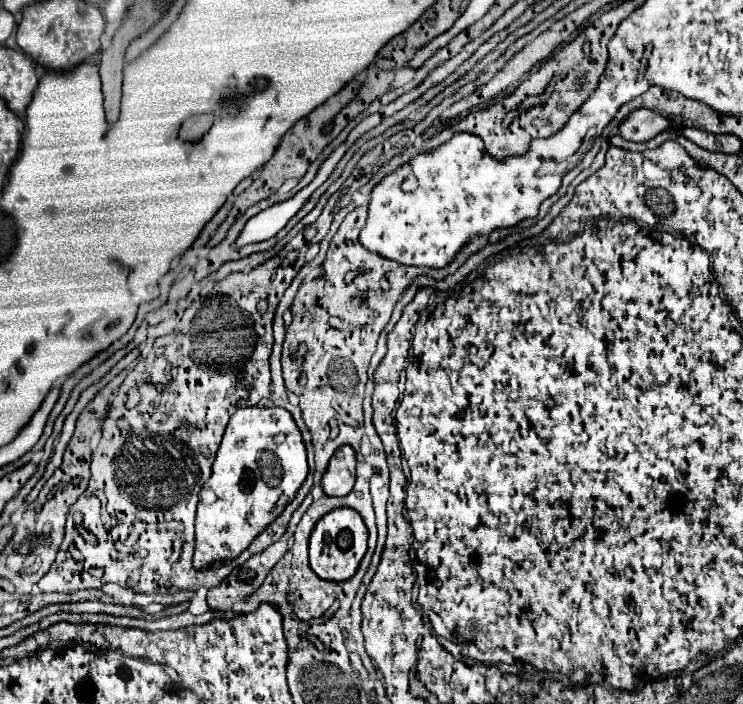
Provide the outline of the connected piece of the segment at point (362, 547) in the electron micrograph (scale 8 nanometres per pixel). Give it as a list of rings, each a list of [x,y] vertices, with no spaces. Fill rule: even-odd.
[[[333,510],[329,514],[325,514],[313,534],[311,534],[311,540],[309,540],[309,562],[311,562],[311,568],[313,572],[321,578],[321,580],[329,580],[329,582],[343,582],[343,580],[349,580],[357,568],[359,568],[359,562],[363,560],[367,552],[367,528],[365,528],[365,522],[363,518],[359,518],[359,514],[355,514],[355,510]],[[343,530],[349,530],[353,534],[353,544],[349,550],[341,550],[337,546],[337,536],[339,532]]]

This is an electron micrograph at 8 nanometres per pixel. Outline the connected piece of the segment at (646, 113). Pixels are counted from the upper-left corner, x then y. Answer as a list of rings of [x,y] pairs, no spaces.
[[[639,108],[633,114],[629,114],[627,120],[619,126],[619,134],[631,142],[647,142],[655,134],[661,134],[669,128],[671,128],[671,122],[659,112]]]

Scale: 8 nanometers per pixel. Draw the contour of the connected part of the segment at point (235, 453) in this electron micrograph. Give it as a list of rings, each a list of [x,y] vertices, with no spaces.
[[[241,408],[231,416],[227,424],[223,442],[219,446],[217,458],[213,462],[213,474],[207,480],[205,488],[215,494],[215,502],[205,504],[199,500],[197,506],[197,522],[195,522],[195,556],[193,568],[205,570],[213,562],[233,560],[237,558],[295,498],[297,490],[305,482],[309,472],[307,452],[301,440],[301,432],[291,418],[291,414],[283,408]]]

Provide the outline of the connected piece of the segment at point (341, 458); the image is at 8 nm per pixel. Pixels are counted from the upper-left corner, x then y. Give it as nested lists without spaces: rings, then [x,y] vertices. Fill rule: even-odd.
[[[341,446],[329,460],[321,486],[327,496],[347,496],[355,484],[355,452],[351,446]]]

